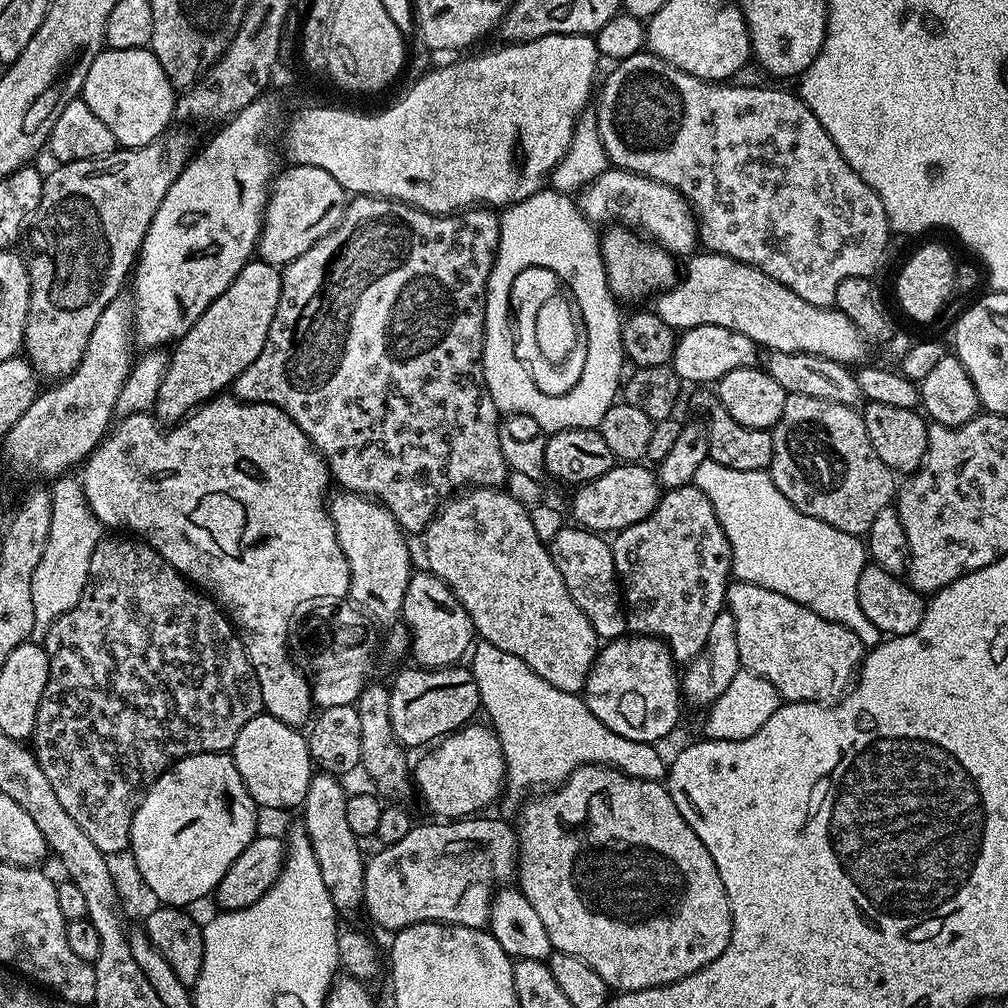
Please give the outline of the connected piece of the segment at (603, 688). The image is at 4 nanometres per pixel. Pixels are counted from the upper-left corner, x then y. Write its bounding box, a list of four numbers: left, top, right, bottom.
[583,634,682,745]

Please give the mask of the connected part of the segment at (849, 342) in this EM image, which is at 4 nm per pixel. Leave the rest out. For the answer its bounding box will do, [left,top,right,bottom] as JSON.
[654,251,869,366]

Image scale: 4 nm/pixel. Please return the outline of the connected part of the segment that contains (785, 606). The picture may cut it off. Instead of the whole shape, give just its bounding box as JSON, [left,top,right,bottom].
[726,580,866,704]

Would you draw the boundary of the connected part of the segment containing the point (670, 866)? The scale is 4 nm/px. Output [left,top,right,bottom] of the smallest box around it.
[515,764,732,993]

